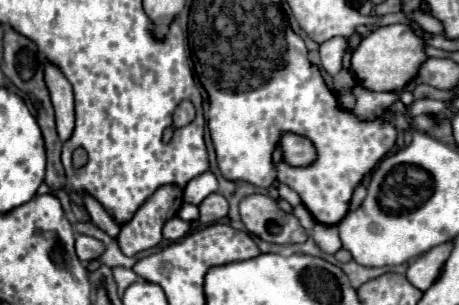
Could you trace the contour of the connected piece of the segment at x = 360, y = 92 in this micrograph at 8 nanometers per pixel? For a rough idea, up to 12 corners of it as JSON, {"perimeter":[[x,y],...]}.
{"perimeter":[[362,84],[352,88],[354,114],[374,120],[398,98],[372,92]]}

